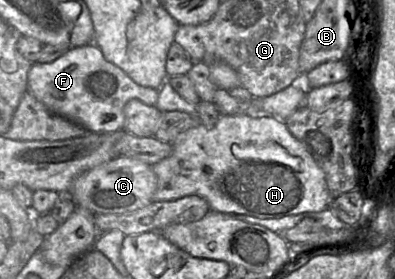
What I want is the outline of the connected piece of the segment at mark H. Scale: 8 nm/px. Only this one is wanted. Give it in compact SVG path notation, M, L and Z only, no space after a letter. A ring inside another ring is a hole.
M222 114L214 128L199 123L172 142L171 154L152 165L157 177L153 201L185 196L204 198L210 209L275 219L329 209L332 201L325 174L301 141L275 116Z

